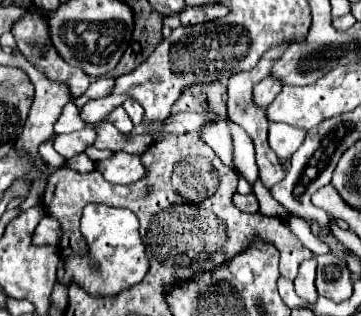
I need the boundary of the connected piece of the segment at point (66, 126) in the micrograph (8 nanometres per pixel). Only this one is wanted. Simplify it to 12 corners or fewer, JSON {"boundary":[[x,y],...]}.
{"boundary":[[69,102],[55,122],[55,132],[73,132],[85,128],[77,108]]}

